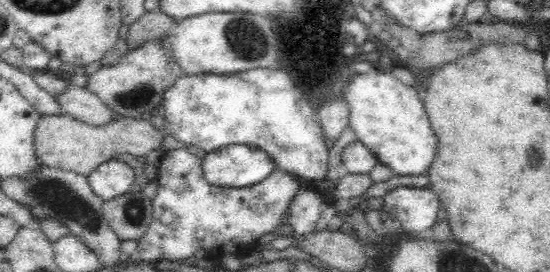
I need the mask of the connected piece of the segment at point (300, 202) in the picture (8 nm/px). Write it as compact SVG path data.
M302 187L288 207L285 220L291 223L294 234L305 235L315 231L325 199L317 191Z

